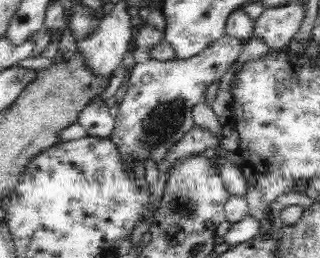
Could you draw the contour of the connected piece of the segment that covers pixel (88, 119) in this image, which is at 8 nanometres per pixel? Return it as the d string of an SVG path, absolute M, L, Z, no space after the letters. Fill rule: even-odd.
M97 97L84 106L77 121L89 136L110 137L115 127L114 118L114 110L111 110L101 97Z

